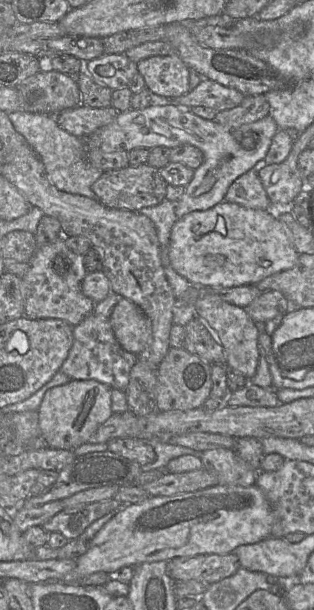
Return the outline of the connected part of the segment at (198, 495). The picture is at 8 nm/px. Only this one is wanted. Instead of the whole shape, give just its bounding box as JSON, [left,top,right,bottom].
[69,485,273,581]

